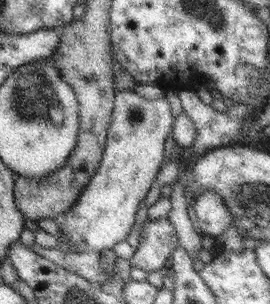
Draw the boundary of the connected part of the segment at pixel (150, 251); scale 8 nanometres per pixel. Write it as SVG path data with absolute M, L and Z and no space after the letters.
M164 219L148 221L139 235L139 246L129 261L144 272L156 272L169 265L178 245L179 237L172 222Z

